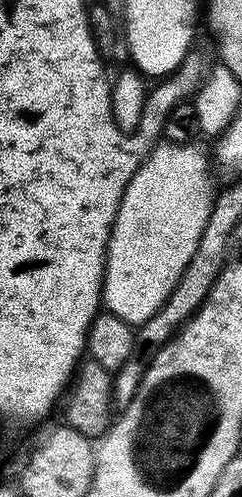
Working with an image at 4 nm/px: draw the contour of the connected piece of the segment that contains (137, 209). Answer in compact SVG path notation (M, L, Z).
M160 142L147 154L147 160L137 169L137 173L133 173L131 179L128 180L125 193L121 197L121 205L115 214L115 220L111 225L111 236L107 242L107 268L103 271L103 298L101 303L108 312L130 325L141 325L145 321L149 321L149 317L153 317L153 313L157 313L157 309L161 309L161 305L165 305L169 293L173 293L177 281L181 281L181 273L185 273L185 265L189 265L189 260L192 259L193 253L197 249L197 241L201 241L201 233L205 233L205 225L209 221L211 207L215 204L216 192L211 191L211 171L207 168L207 159L209 163L208 152L206 155L201 148L195 146L194 142Z

